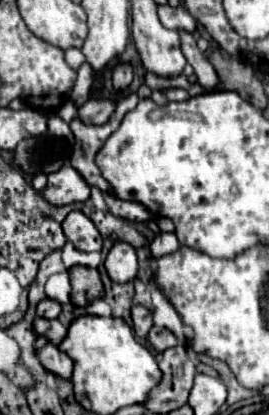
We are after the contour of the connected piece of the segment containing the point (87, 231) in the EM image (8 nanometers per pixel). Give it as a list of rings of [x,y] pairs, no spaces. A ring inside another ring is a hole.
[[[73,210],[67,214],[67,218],[63,220],[63,232],[65,238],[83,252],[93,252],[93,250],[101,250],[101,234],[95,228],[95,224],[79,210]]]

